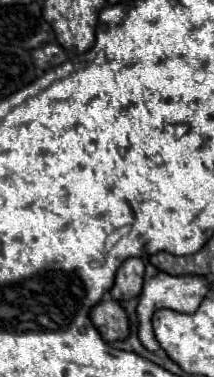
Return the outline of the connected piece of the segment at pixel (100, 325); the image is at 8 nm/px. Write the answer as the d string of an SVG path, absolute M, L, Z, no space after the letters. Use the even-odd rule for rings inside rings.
M102 300L90 310L90 320L94 328L106 342L124 340L130 334L130 324L124 308L114 300Z

